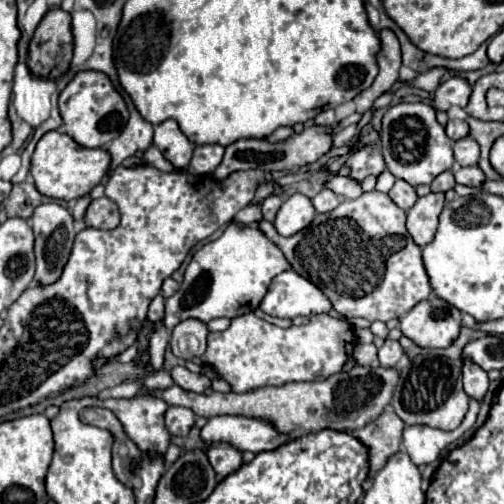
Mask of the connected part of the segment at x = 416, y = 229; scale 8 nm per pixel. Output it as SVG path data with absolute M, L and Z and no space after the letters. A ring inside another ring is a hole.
M431 192L431 194L419 198L417 204L407 212L407 232L411 234L413 242L419 248L433 242L443 204L445 204L445 194Z

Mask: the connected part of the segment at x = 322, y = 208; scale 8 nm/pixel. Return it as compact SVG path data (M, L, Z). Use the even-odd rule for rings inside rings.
M323 188L323 190L313 198L313 206L315 206L315 210L317 210L319 214L331 212L333 208L339 206L339 202L341 202L341 198L339 198L335 192L327 190L327 188Z

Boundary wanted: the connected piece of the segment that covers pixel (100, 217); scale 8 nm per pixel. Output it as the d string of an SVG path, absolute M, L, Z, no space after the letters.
M97 198L89 204L87 214L85 214L85 224L91 228L101 228L101 230L111 230L117 228L119 224L119 208L113 204L109 198Z

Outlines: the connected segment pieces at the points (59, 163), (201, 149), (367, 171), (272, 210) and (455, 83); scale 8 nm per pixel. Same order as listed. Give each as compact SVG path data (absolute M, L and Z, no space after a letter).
M53 130L47 132L39 142L31 156L31 174L35 178L35 186L41 194L57 200L75 200L89 194L97 184L101 184L103 176L109 170L109 152L103 148L83 148L71 136Z
M197 146L193 152L193 160L189 164L189 172L193 174L213 174L215 168L221 164L221 156L225 154L223 146Z
M365 144L365 146L359 146L355 150L351 150L349 158L345 160L345 164L351 172L349 172L349 178L357 180L359 184L363 184L363 180L367 176L379 176L383 170L385 170L385 160L381 156L381 150L379 150L379 144Z
M273 194L273 196L265 198L265 202L263 202L263 218L269 220L269 222L273 222L273 218L275 218L275 214L277 214L279 206L281 206L281 196Z
M451 78L443 84L439 84L435 98L433 98L433 108L447 112L451 106L461 106L465 108L471 96L471 86L463 78Z

